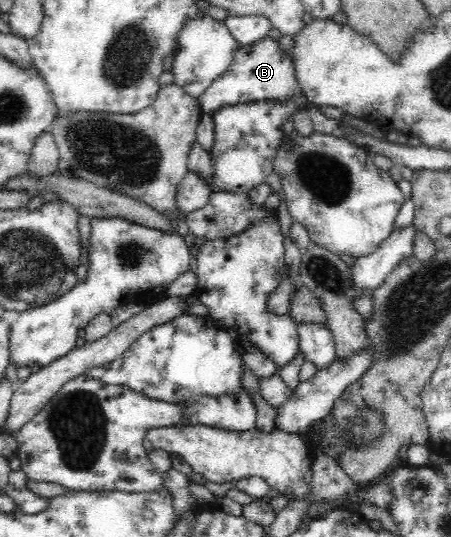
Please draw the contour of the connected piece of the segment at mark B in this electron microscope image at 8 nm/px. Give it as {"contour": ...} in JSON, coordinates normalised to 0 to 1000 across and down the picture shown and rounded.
{"contour":[[[592,67],[585,76],[525,91],[508,127],[479,143],[470,158],[439,182],[441,196],[448,209],[470,212],[488,199],[525,192],[572,190],[588,182],[614,188],[627,186],[634,177],[665,177],[665,160],[652,143],[647,114],[616,86],[616,78]]]}

